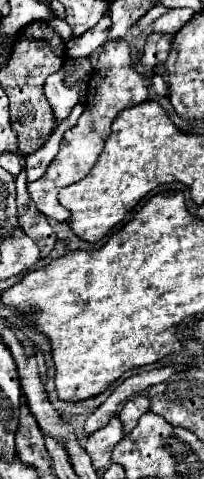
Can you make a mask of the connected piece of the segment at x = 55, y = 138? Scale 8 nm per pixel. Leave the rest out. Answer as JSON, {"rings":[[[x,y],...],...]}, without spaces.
{"rings":[[[79,102],[77,106],[73,106],[73,112],[69,112],[69,116],[67,116],[65,120],[61,120],[61,124],[53,130],[53,134],[49,136],[49,140],[45,142],[45,146],[39,148],[33,156],[29,156],[29,158],[25,160],[27,182],[33,182],[33,180],[37,180],[37,178],[41,178],[41,176],[45,174],[47,166],[51,164],[51,160],[53,160],[53,158],[57,156],[57,152],[59,152],[59,142],[61,142],[65,130],[73,128],[73,124],[77,122],[77,118],[83,114],[83,108],[85,108],[85,106],[83,106],[81,102]]]}

